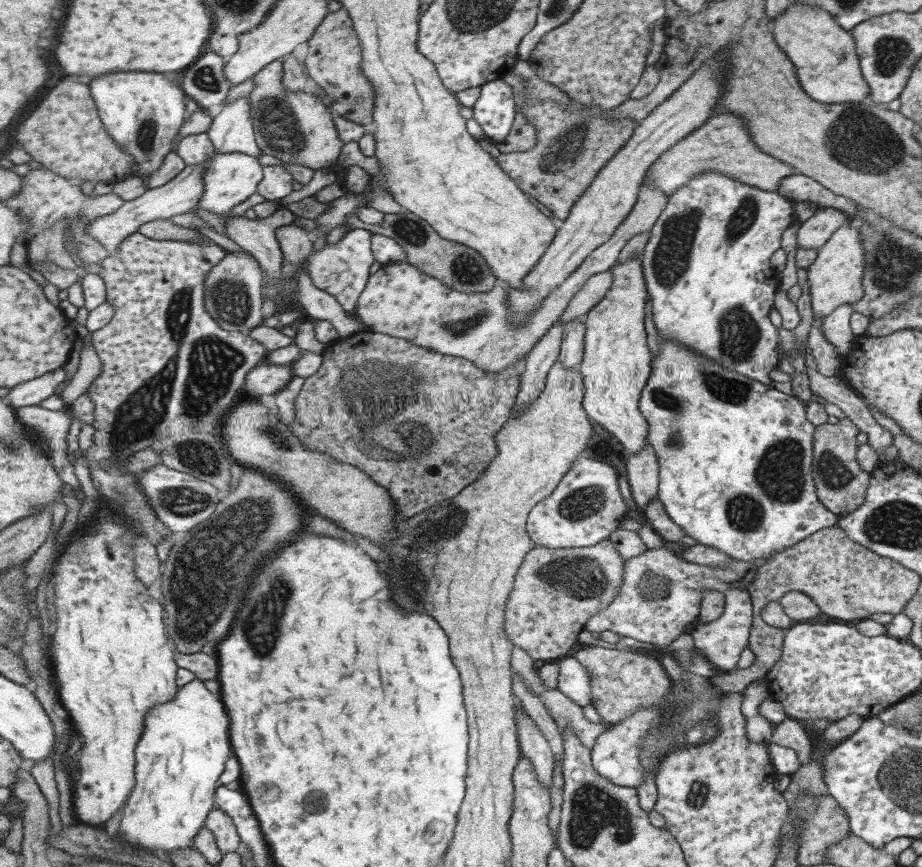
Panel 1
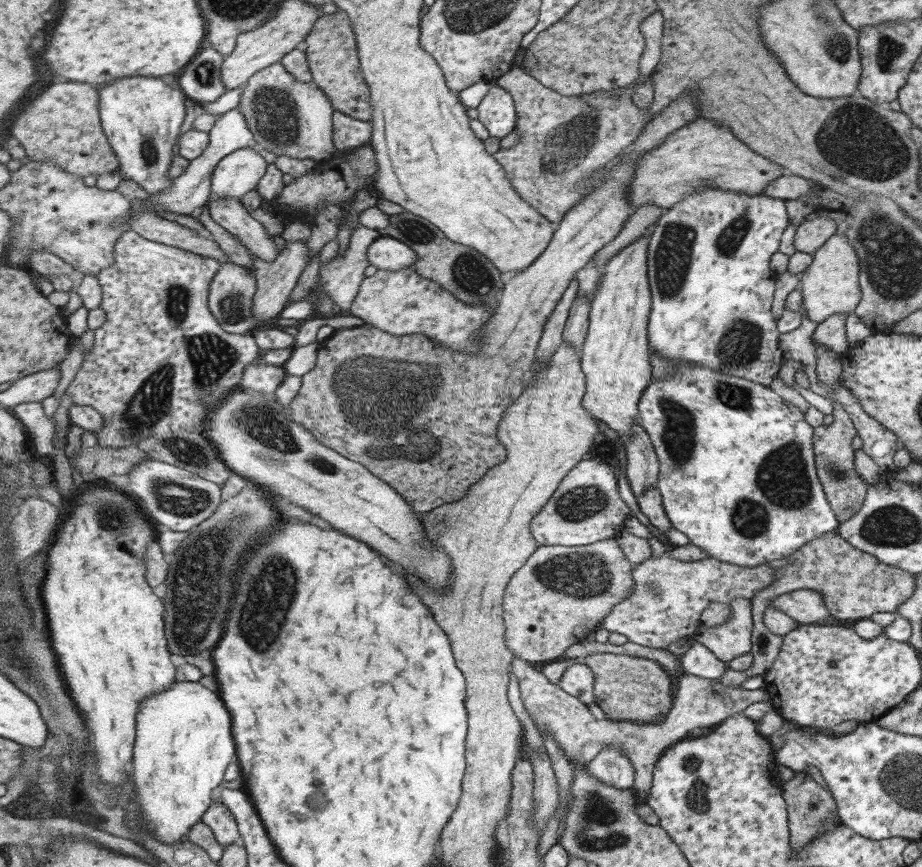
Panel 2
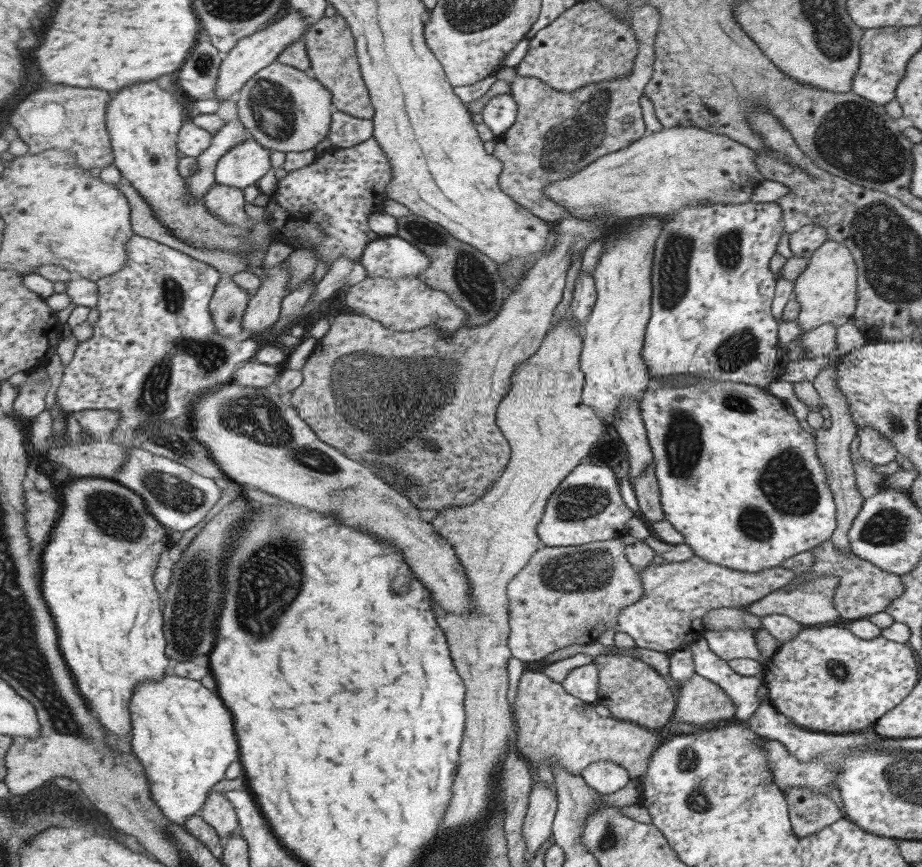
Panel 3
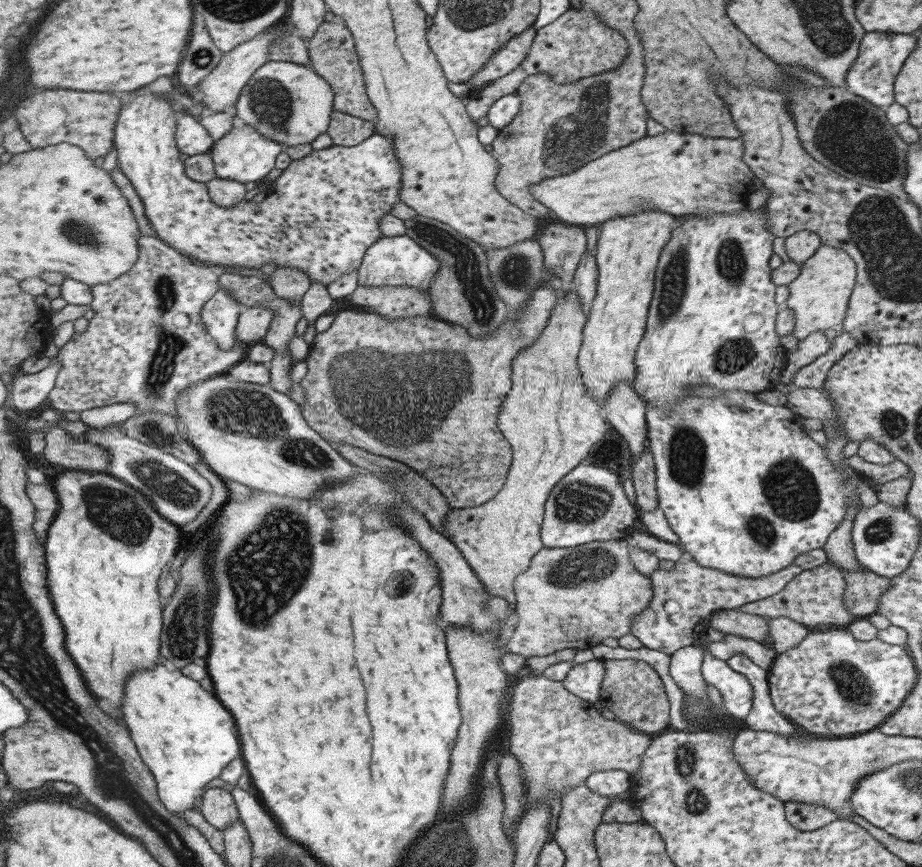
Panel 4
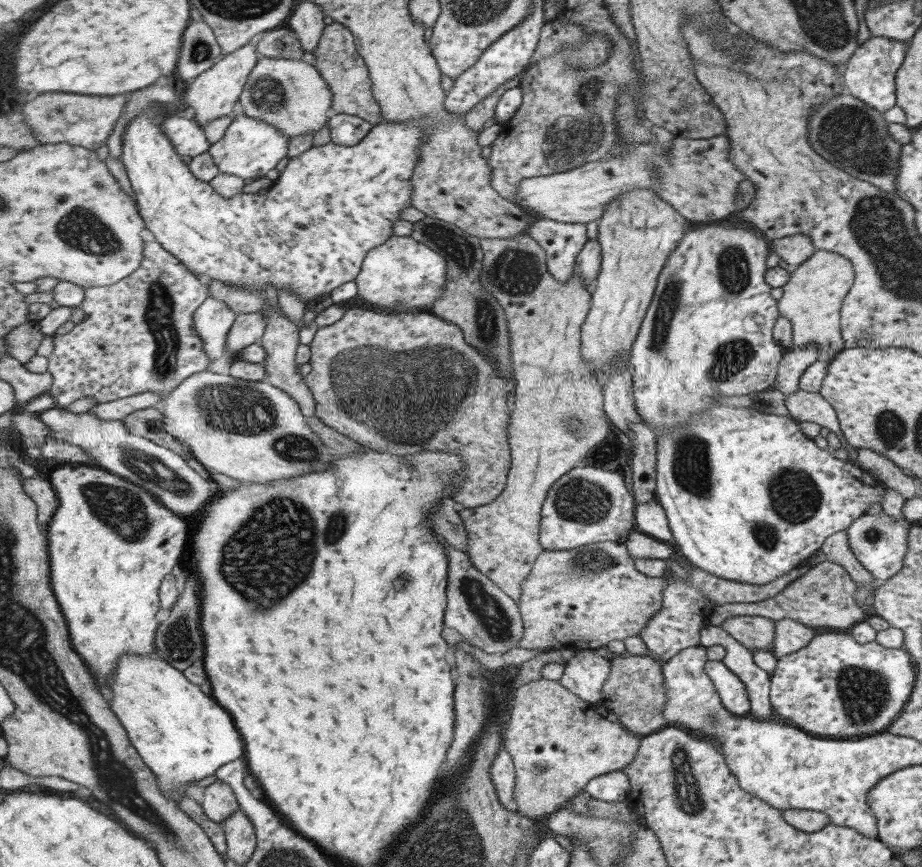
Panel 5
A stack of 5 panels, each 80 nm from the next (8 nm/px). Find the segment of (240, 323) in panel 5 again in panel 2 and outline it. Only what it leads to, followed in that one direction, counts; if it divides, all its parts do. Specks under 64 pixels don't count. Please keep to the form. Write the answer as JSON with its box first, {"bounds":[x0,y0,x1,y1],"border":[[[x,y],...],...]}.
{"bounds":[253,241,309,324],"border":[[[286,241],[286,244],[286,248],[274,261],[267,262],[259,258],[254,261],[258,290],[254,299],[253,312],[258,324],[265,324],[283,312],[283,308],[289,304],[289,298],[307,266],[309,241],[304,243]]]}

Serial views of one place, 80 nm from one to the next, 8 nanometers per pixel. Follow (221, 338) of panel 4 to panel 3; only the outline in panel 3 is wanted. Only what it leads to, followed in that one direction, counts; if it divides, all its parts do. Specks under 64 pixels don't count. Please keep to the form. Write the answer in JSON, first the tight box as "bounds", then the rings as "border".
{"bounds":[210,273,251,337],"border":[[[222,273],[222,279],[210,304],[219,334],[229,337],[246,336],[242,322],[250,300],[251,295],[234,281],[230,273]]]}

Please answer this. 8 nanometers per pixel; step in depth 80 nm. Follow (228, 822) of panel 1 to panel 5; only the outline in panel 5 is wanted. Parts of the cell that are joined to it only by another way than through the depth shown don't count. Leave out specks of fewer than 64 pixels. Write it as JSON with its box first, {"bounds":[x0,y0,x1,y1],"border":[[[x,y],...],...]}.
{"bounds":[202,779,240,824],"border":[[[220,779],[205,788],[202,805],[212,821],[222,824],[240,810],[240,802],[234,788]]]}

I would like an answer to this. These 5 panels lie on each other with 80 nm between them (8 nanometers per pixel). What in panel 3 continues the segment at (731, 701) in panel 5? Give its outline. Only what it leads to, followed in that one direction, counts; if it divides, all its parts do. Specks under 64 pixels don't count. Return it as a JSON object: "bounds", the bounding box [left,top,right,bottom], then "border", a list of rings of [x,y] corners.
{"bounds":[686,639,762,719],"border":[[[703,639],[689,643],[686,648],[692,652],[695,674],[710,680],[725,691],[734,704],[735,718],[748,719],[755,712],[755,693],[762,684],[762,677],[733,672],[728,661],[721,660],[713,654]]]}

